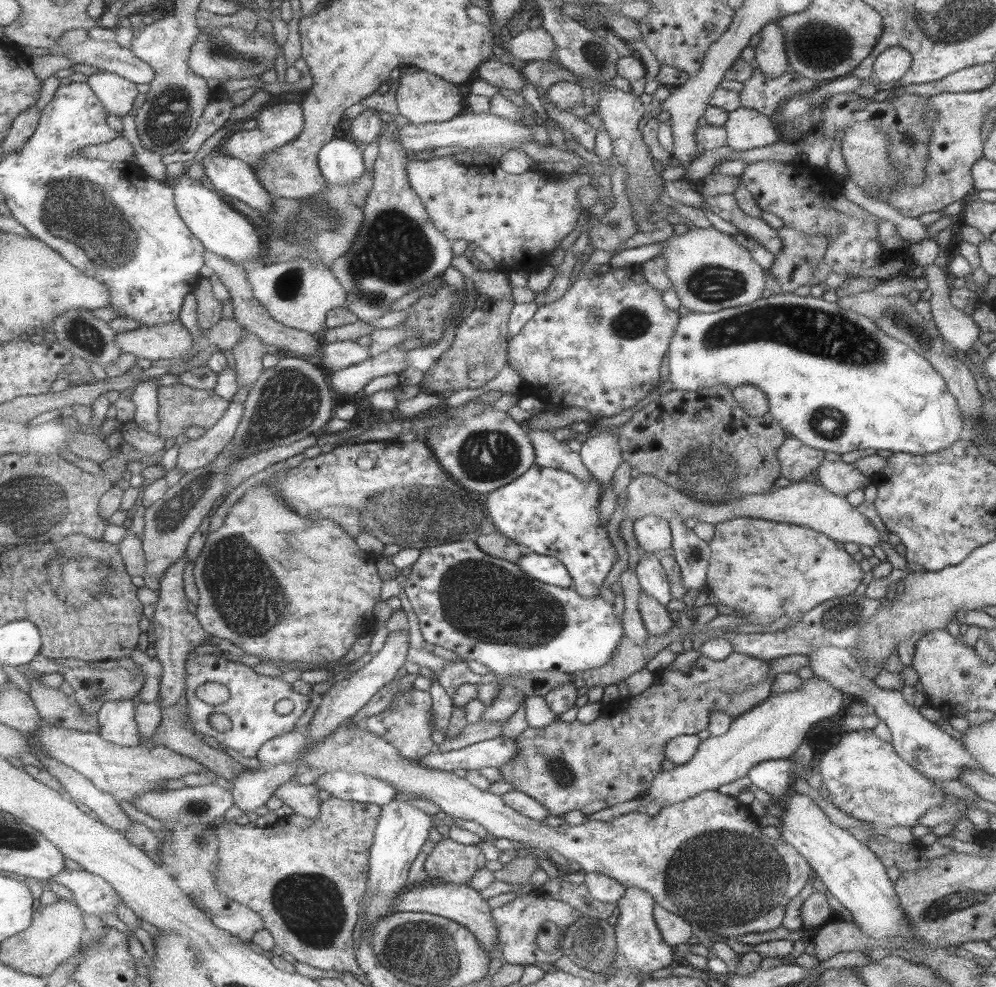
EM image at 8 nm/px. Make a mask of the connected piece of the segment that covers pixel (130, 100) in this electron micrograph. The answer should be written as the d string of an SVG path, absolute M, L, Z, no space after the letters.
M100 72L89 77L89 84L107 105L110 113L118 116L134 114L140 86L124 76L112 72Z

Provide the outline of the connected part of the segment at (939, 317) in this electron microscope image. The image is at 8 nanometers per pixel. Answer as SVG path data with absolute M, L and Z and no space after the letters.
M934 263L926 265L924 270L923 277L929 282L928 288L931 290L931 320L945 342L960 353L965 352L980 336L980 329L970 314L964 314L951 303L947 271Z

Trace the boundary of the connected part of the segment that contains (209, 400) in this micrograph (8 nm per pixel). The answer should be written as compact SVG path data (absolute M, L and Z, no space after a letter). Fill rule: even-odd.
M175 383L173 385L162 386L160 393L160 435L167 439L175 439L175 437L188 434L188 430L192 427L204 427L210 430L216 427L226 416L226 412L232 406L232 401L226 400L222 396L218 396L213 390L204 390L188 386L184 383Z

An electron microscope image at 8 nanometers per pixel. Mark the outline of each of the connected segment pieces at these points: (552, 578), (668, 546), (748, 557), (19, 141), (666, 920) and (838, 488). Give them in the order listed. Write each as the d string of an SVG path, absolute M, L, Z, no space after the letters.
M528 551L518 563L529 576L563 588L572 588L575 580L562 560L556 556L546 556L538 552Z
M645 516L633 523L633 533L637 543L646 553L669 552L672 549L672 535L668 520L657 516Z
M736 517L714 525L714 536L707 542L711 549L707 571L707 586L711 594L746 616L754 624L769 624L774 617L787 615L800 620L815 606L826 600L848 596L864 578L861 566L846 551L845 543L828 538L824 533L807 526L774 522L764 518Z
M30 107L27 111L20 113L20 116L15 120L11 133L3 142L4 158L9 152L21 149L29 140L29 138L39 129L43 111L35 107Z
M656 903L654 906L654 921L662 933L664 943L675 948L678 944L686 944L692 937L692 926L676 914L669 912Z
M840 458L825 459L817 470L816 480L820 485L840 497L872 484L869 476L864 476L854 464L846 464Z

